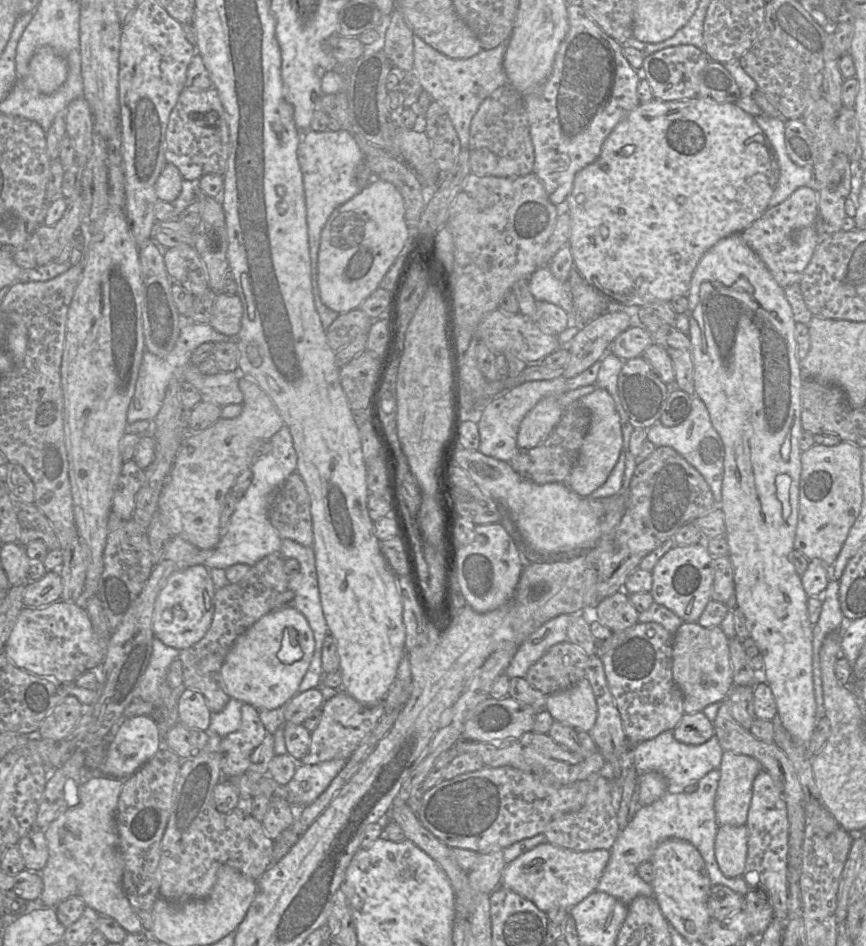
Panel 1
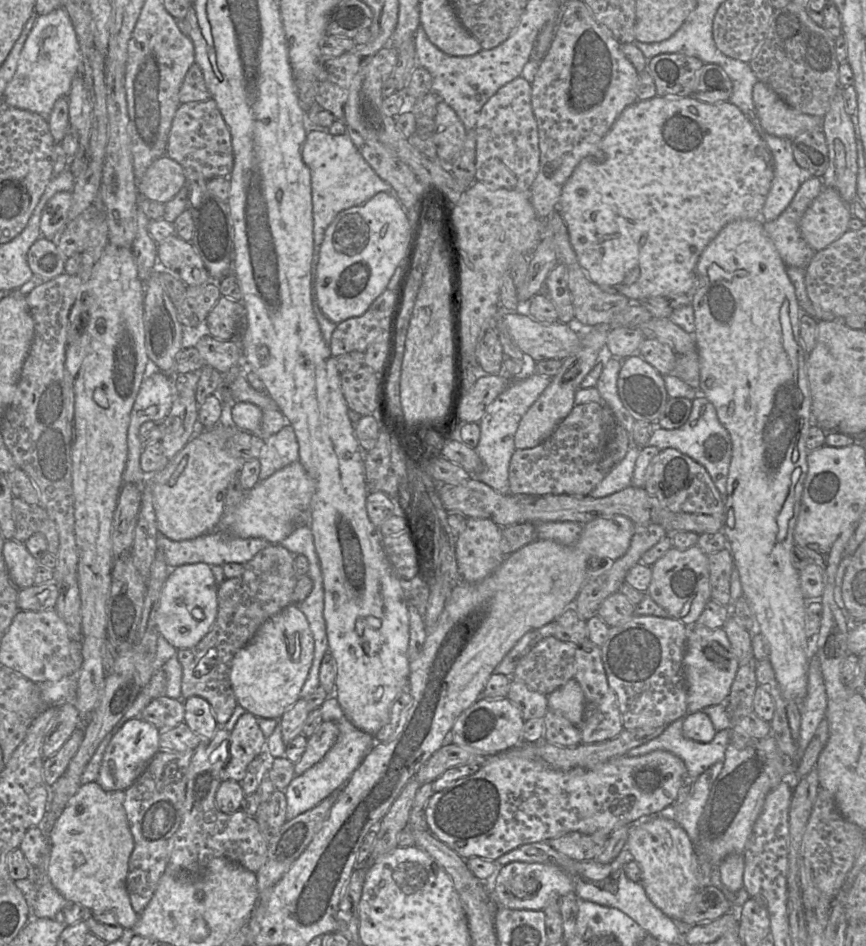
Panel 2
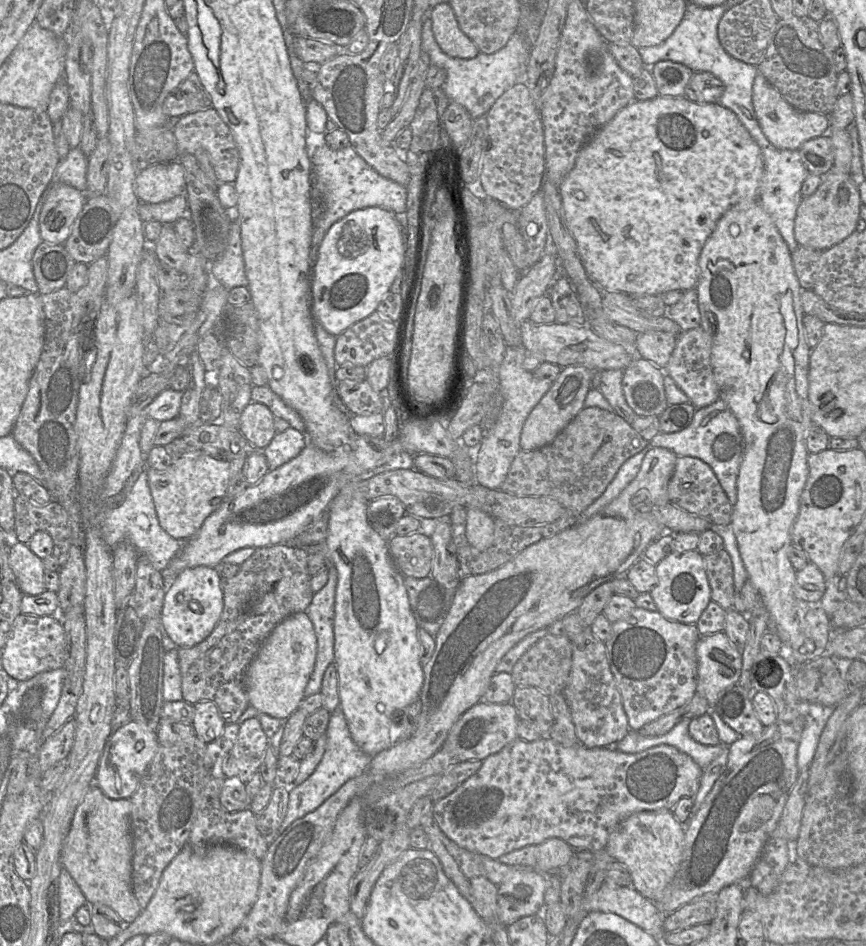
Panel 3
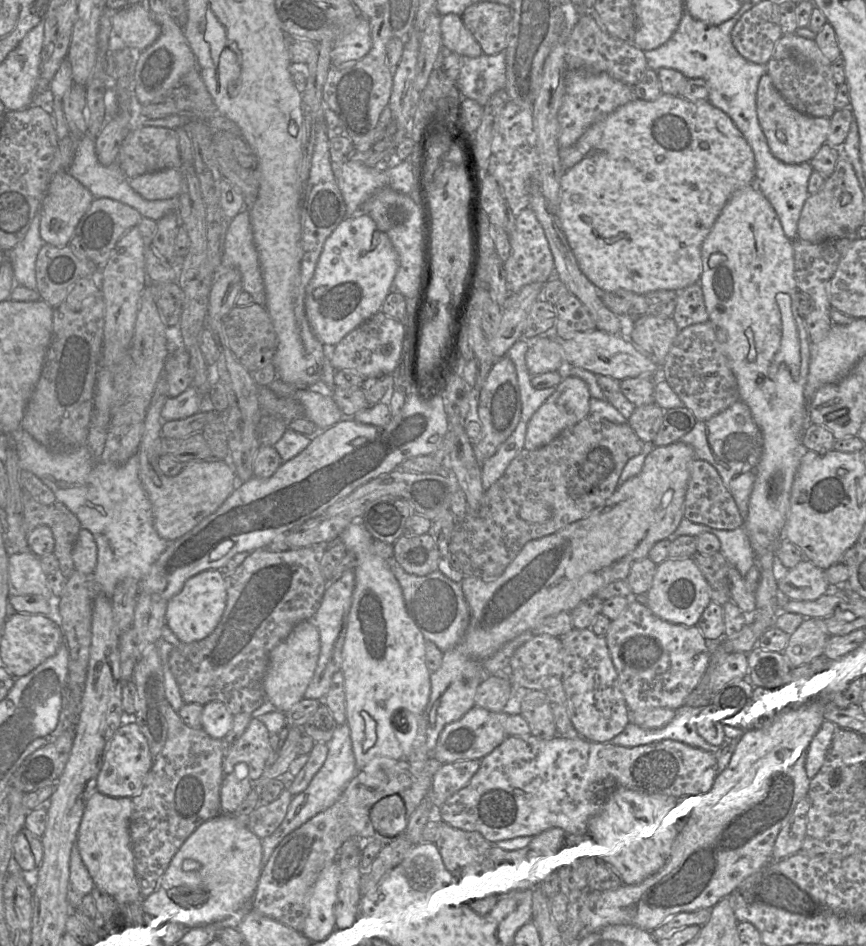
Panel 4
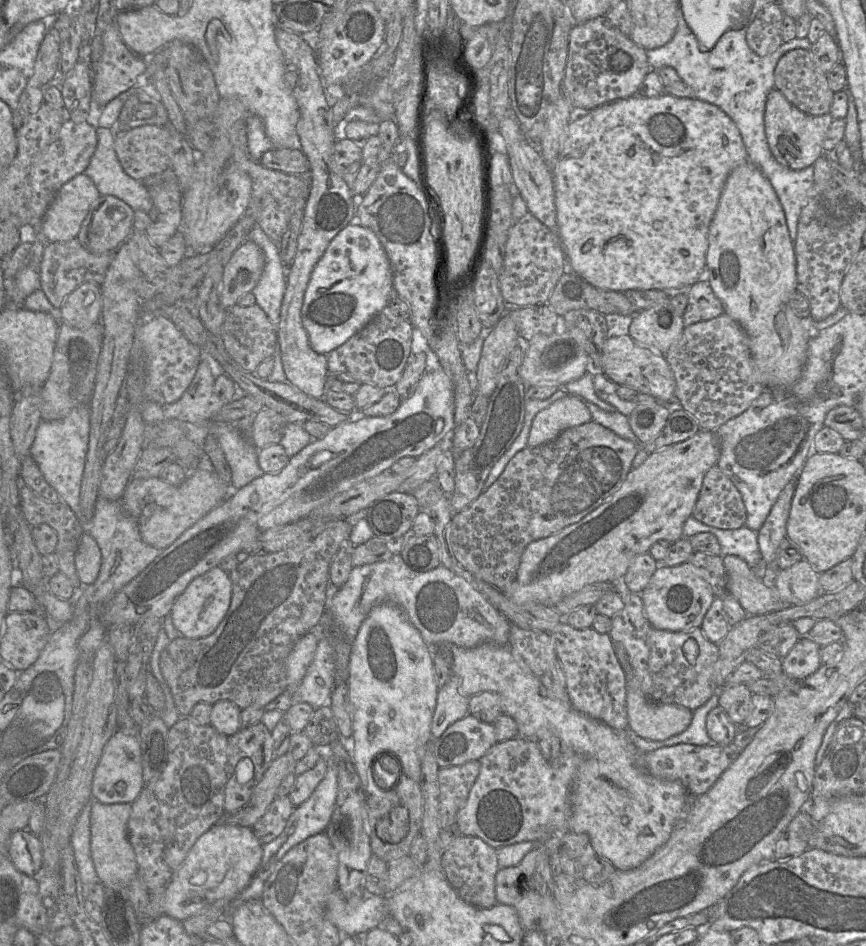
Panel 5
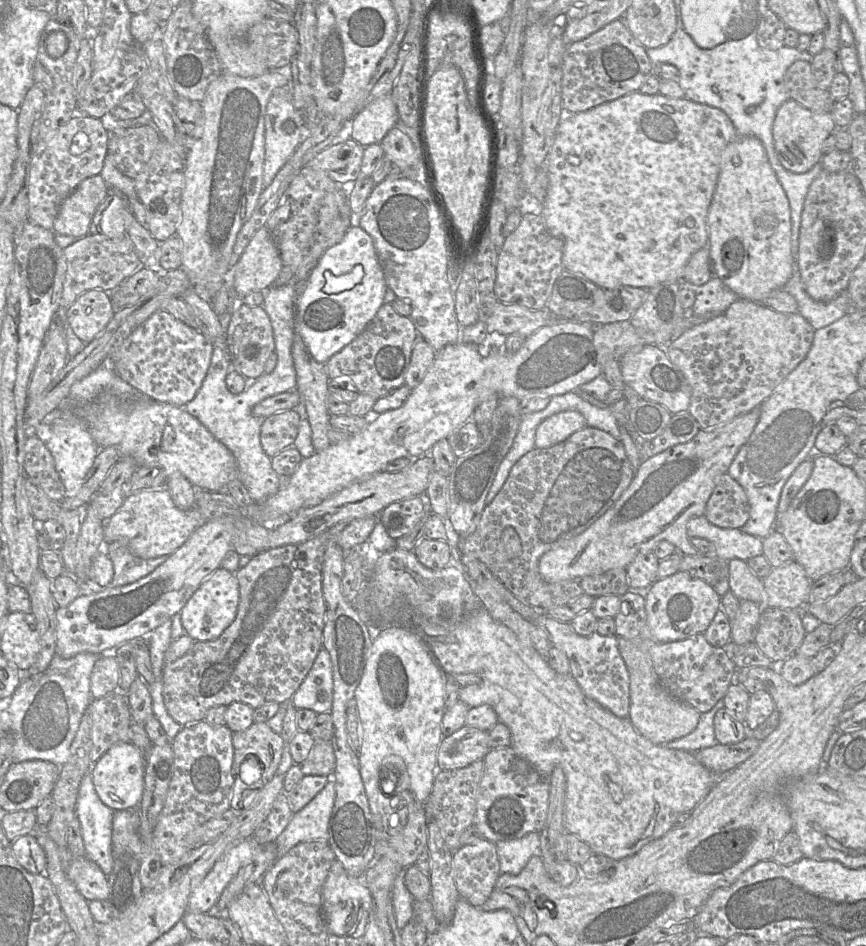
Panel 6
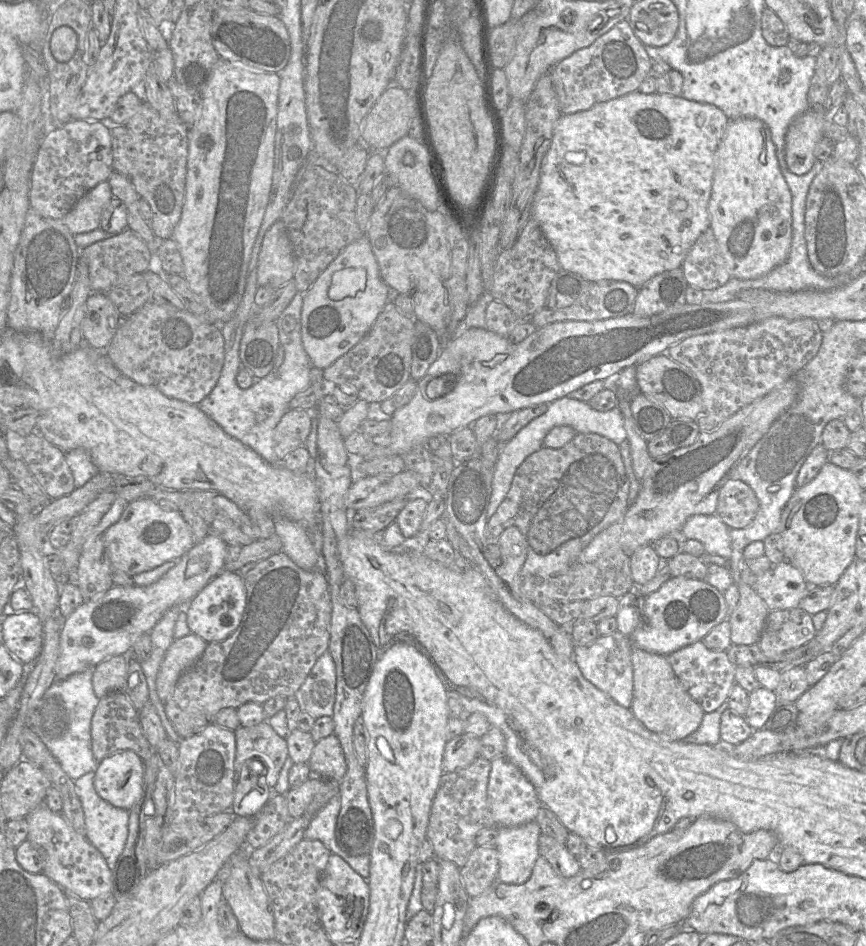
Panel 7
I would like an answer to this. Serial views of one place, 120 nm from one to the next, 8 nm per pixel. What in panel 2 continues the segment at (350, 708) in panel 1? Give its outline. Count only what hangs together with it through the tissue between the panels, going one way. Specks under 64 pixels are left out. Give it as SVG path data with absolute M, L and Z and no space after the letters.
M323 721L315 733L308 738L301 760L295 764L295 775L299 776L321 761L335 744L339 729L333 721Z

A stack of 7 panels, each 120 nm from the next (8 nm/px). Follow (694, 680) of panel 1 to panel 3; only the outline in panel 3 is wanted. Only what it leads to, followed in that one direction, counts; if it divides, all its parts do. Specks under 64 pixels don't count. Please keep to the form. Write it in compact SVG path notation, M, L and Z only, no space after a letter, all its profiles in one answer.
M722 631L701 636L696 645L696 656L696 693L704 697L712 708L720 692L738 683L742 653Z

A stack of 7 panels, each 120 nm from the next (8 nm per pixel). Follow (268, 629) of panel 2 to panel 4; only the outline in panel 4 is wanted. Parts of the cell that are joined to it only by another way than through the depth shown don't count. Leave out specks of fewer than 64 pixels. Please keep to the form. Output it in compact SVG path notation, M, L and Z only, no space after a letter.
M310 620L298 623L290 634L270 652L263 679L266 701L272 703L277 711L287 712L304 698L317 665L320 652L319 632Z

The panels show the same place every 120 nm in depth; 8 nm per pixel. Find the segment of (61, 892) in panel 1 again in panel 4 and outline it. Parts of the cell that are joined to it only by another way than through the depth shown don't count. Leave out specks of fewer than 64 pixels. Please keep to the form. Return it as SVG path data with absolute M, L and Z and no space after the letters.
M95 791L87 801L77 834L76 845L95 888L108 894L117 904L142 904L135 872L129 833L133 811L131 798L111 798Z

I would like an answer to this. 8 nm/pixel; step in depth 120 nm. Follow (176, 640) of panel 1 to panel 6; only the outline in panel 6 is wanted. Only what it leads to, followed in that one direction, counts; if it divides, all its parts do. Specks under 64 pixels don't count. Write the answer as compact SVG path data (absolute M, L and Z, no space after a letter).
M219 567L209 577L202 581L197 590L189 598L180 611L185 634L195 641L217 639L233 622L239 604L239 584L236 575Z

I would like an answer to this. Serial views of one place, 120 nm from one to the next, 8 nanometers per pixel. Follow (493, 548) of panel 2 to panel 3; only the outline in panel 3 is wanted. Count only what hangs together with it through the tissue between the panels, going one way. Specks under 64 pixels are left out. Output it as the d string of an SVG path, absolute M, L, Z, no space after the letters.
M477 508L467 509L465 535L472 547L487 550L494 540L493 518Z

